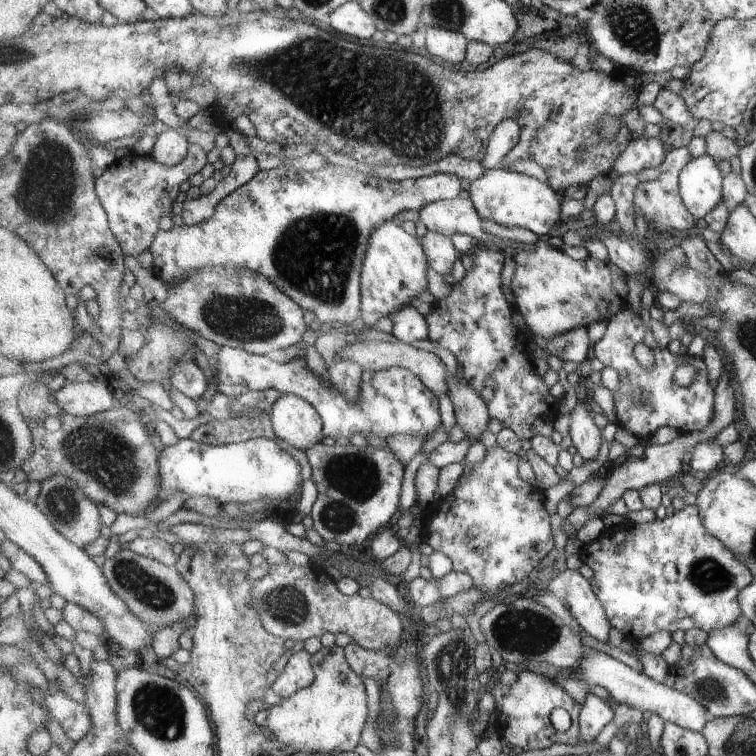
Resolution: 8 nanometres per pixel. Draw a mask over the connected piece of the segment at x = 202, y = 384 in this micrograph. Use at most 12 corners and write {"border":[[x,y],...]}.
{"border":[[195,363],[174,372],[172,386],[197,402],[208,394],[209,378]]}

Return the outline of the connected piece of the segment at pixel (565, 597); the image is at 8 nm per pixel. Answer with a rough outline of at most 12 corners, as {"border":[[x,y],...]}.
{"border":[[566,570],[545,588],[593,639],[614,628],[590,580]]}

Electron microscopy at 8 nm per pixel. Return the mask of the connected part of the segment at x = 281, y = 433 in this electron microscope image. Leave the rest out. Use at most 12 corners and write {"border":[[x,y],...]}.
{"border":[[283,393],[269,412],[276,436],[307,451],[324,422],[299,395]]}

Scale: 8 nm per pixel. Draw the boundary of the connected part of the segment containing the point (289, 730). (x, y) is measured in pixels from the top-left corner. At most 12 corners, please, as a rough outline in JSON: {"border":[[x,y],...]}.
{"border":[[343,647],[312,656],[312,686],[268,709],[285,748],[353,752],[369,716]]}

